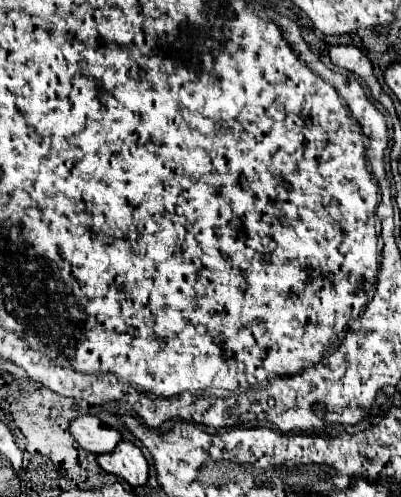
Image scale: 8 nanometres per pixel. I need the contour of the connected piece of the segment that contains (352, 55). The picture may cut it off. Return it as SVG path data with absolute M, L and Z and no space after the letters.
M330 45L328 55L336 67L348 69L348 71L356 73L360 79L364 79L374 97L378 97L382 93L382 87L374 77L372 63L368 61L368 57L358 47L354 47L354 45Z

